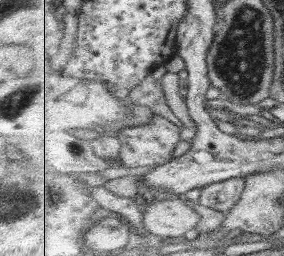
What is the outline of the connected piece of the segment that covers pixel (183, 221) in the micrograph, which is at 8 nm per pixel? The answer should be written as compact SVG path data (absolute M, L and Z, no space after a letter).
M163 200L146 205L144 224L150 233L170 240L183 240L191 229L197 229L203 220L193 202L186 200Z

